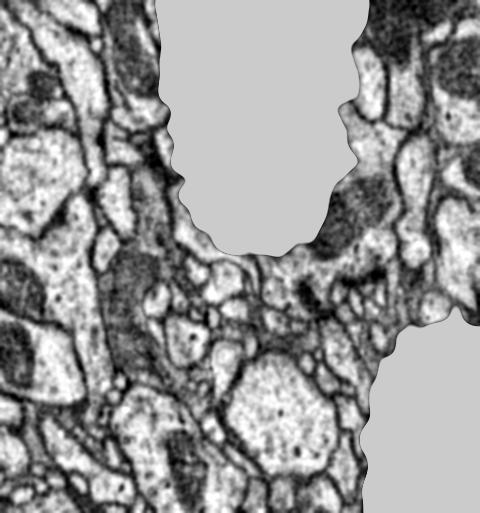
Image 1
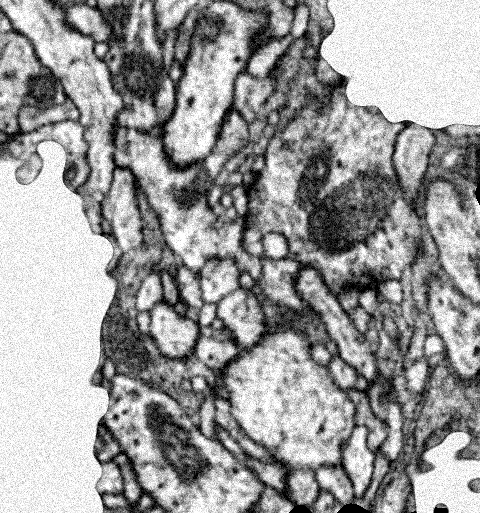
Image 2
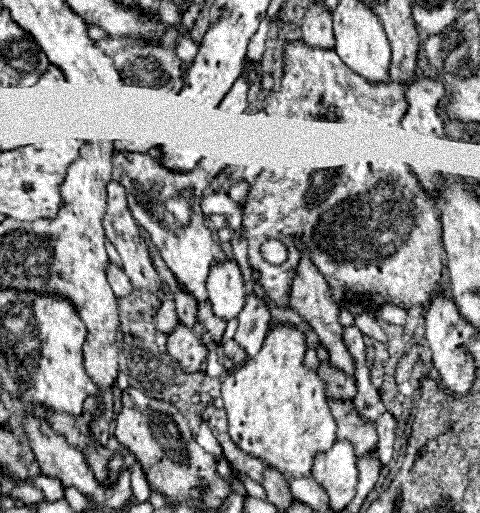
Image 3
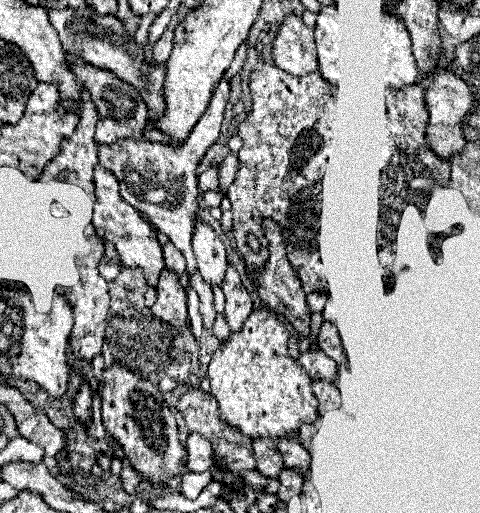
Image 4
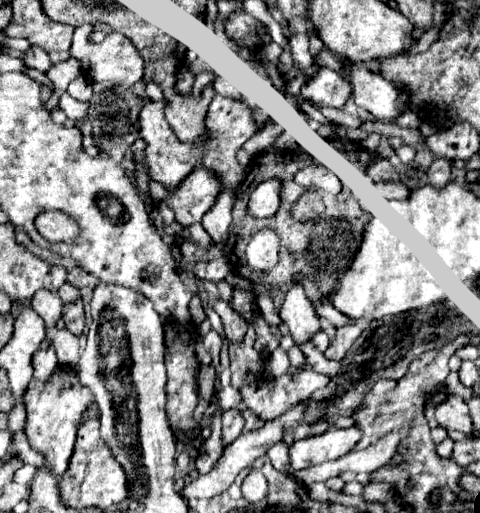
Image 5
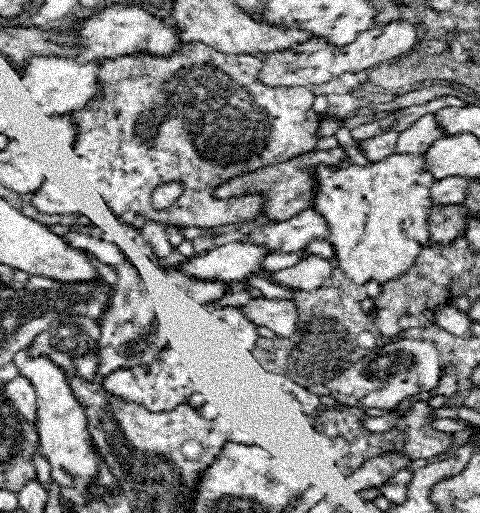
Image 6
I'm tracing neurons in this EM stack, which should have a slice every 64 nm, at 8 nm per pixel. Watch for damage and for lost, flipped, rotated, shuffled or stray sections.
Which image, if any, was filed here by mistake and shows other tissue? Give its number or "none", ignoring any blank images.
5

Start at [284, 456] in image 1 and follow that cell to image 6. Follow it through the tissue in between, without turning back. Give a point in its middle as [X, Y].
[380, 215]

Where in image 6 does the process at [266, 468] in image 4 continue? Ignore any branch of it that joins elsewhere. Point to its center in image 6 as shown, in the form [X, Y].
[443, 224]

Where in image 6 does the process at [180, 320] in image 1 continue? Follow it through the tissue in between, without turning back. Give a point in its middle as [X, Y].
[281, 316]

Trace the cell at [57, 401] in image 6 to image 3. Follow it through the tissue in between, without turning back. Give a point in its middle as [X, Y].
[26, 190]

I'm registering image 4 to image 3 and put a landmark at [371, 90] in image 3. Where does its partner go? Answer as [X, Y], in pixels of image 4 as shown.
[394, 109]

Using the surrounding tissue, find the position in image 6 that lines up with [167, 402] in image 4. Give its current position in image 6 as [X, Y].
[384, 343]

